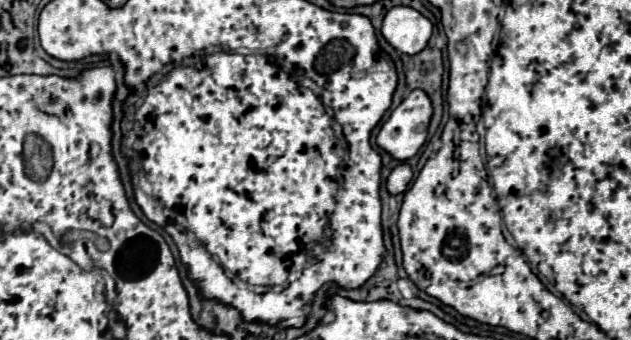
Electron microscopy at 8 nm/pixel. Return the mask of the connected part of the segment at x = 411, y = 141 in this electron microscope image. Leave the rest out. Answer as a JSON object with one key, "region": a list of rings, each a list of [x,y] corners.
{"region":[[[412,90],[382,124],[376,144],[396,160],[412,158],[426,142],[432,102],[424,90]]]}

